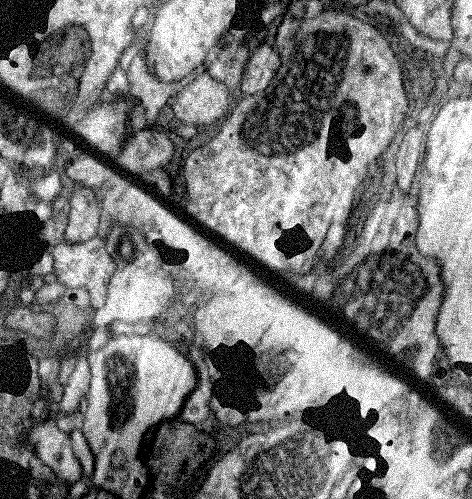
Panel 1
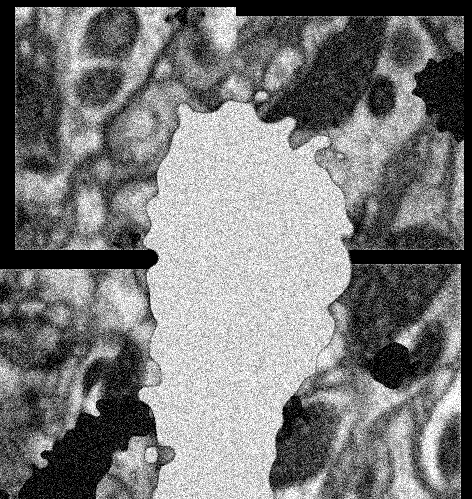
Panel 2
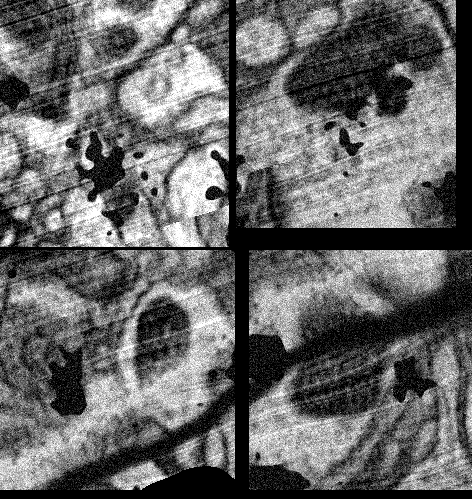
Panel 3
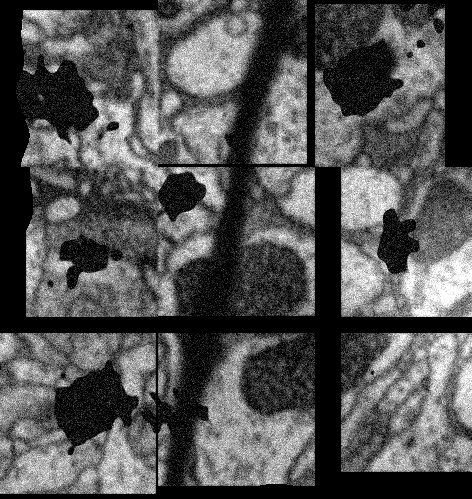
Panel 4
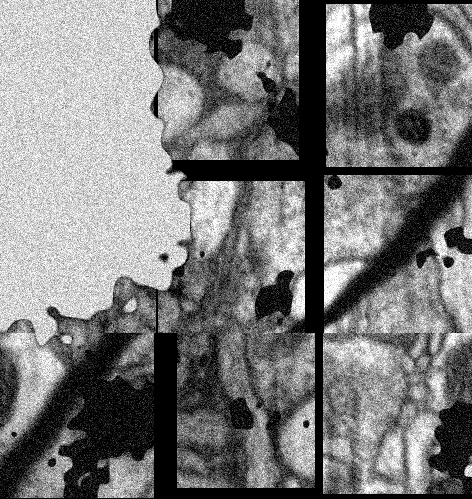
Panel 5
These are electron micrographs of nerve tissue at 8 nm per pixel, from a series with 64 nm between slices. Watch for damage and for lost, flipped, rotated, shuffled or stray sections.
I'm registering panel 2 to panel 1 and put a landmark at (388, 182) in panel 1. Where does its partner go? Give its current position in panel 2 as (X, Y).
(422, 158)

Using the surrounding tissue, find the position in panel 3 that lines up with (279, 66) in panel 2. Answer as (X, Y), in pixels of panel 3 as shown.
(313, 20)

